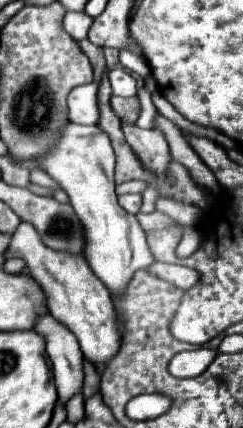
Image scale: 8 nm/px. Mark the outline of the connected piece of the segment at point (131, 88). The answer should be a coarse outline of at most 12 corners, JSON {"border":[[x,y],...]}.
{"border":[[109,70],[115,96],[135,96],[135,78],[121,70]]}

